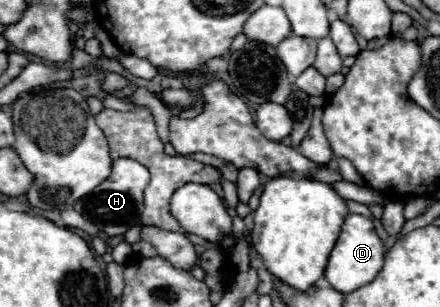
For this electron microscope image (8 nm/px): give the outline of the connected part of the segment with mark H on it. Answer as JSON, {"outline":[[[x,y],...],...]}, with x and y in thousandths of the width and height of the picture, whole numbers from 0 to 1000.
{"outline":[[[266,515],[257,521],[252,573],[202,632],[202,651],[193,638],[180,658],[180,684],[193,710],[202,704],[202,723],[211,723],[248,775],[280,769],[298,736],[316,730],[316,704],[325,678],[325,619],[334,599],[339,599],[339,554],[325,534],[298,515]]]}

